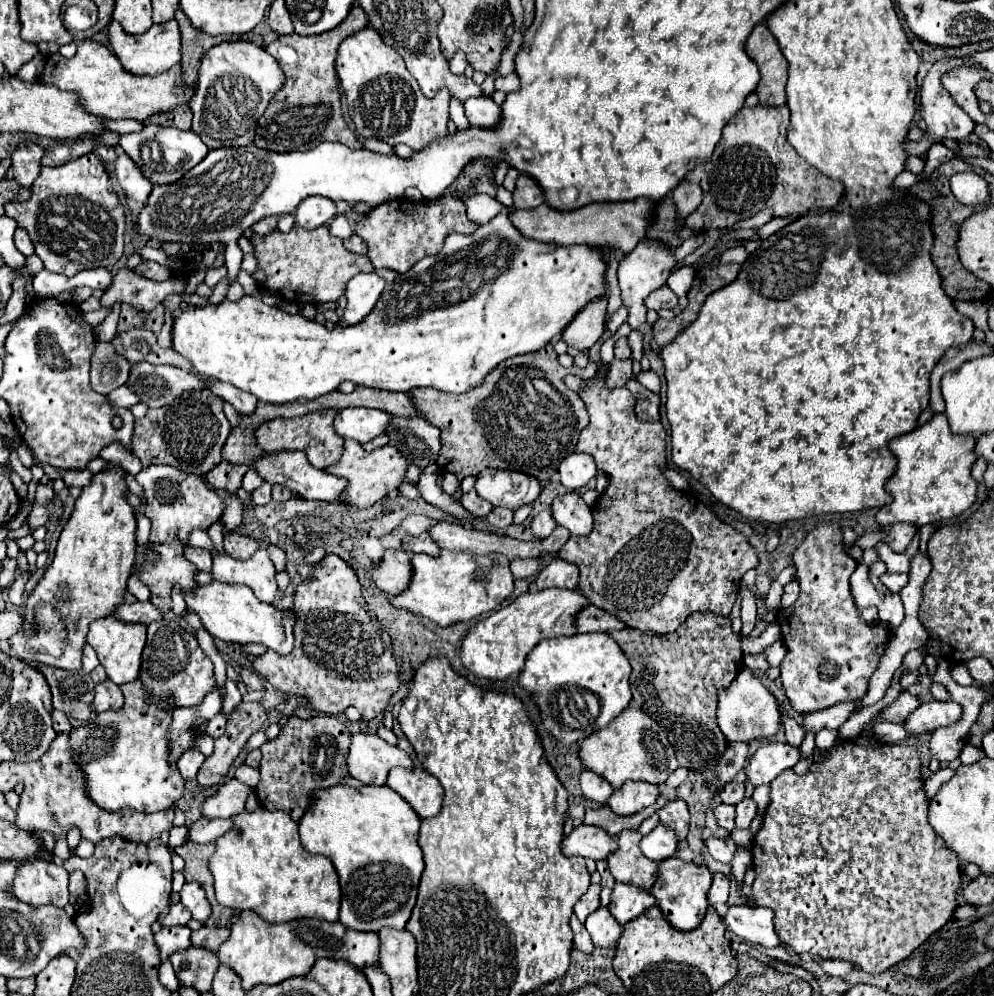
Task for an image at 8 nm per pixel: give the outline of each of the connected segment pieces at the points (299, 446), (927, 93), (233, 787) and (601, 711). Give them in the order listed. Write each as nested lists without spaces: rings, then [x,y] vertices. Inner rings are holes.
[[[320,410],[320,412],[312,412],[300,418],[274,418],[264,422],[258,430],[256,430],[256,440],[258,446],[268,452],[268,454],[278,454],[278,452],[296,452],[302,450],[306,452],[308,460],[312,462],[312,466],[318,468],[330,468],[334,464],[340,462],[342,452],[344,452],[344,438],[336,434],[334,430],[334,418],[336,418],[338,410]]]
[[[942,60],[942,62],[934,62],[934,66],[930,68],[930,72],[926,74],[924,84],[922,84],[922,90],[920,90],[920,96],[922,96],[922,100],[920,100],[920,112],[922,112],[922,116],[924,116],[924,120],[926,120],[926,134],[928,134],[928,136],[926,136],[926,140],[920,140],[920,142],[908,142],[908,144],[906,144],[908,154],[920,156],[920,154],[928,152],[930,144],[942,142],[942,140],[946,140],[946,138],[964,142],[964,140],[968,138],[968,134],[974,130],[974,122],[970,120],[970,116],[966,116],[966,114],[954,104],[952,96],[950,96],[950,94],[942,88],[942,84],[940,84],[940,76],[944,74],[944,70],[950,70],[952,66],[958,66],[958,64],[962,64],[962,60],[950,60],[950,62],[946,62],[946,64],[944,64],[944,60]]]
[[[236,778],[218,786],[218,790],[212,796],[206,796],[202,804],[202,818],[216,820],[216,818],[232,818],[246,808],[248,794],[252,792],[250,786],[238,782]]]
[[[604,632],[560,636],[540,642],[520,672],[518,684],[540,710],[540,720],[560,744],[580,744],[588,734],[604,728],[632,700],[630,664],[620,646]]]

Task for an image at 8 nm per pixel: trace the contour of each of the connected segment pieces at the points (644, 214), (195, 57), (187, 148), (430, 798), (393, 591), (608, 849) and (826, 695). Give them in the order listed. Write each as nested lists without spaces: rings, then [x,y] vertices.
[[[646,198],[632,202],[608,202],[608,204],[588,204],[578,210],[560,212],[550,204],[540,204],[532,210],[514,210],[510,214],[510,222],[518,228],[524,238],[556,244],[556,246],[572,246],[572,244],[588,244],[588,246],[614,246],[620,252],[628,254],[636,248],[640,238],[646,236],[648,228],[648,210],[652,210],[652,202]]]
[[[182,10],[176,12],[176,20],[180,24],[180,32],[182,32],[182,70],[184,70],[184,82],[194,84],[198,80],[198,70],[200,70],[200,58],[202,54],[224,42],[224,40],[242,40],[242,34],[224,34],[224,36],[210,36],[206,32],[196,30],[190,20],[186,18],[186,14]]]
[[[146,126],[142,132],[122,134],[120,146],[124,152],[144,170],[144,176],[152,184],[168,184],[180,180],[188,170],[192,170],[196,164],[200,164],[208,156],[208,146],[192,132],[184,132],[178,128],[164,128],[164,126]]]
[[[394,768],[388,774],[386,786],[398,792],[418,812],[420,818],[432,818],[442,808],[442,784],[424,768]]]
[[[386,550],[382,562],[374,566],[372,580],[388,596],[402,594],[414,576],[412,562],[404,550]]]
[[[580,824],[562,840],[562,854],[564,856],[582,856],[592,860],[606,860],[608,854],[616,850],[616,836],[606,834],[598,826]]]
[[[818,526],[794,552],[800,582],[800,598],[790,608],[780,608],[776,620],[788,648],[780,664],[780,680],[792,708],[800,714],[818,712],[840,702],[856,702],[866,694],[868,680],[892,636],[890,628],[876,620],[866,622],[850,592],[850,576],[856,560],[842,550],[840,526]]]

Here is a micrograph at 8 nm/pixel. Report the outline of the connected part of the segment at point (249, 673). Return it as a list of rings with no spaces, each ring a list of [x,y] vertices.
[[[242,668],[242,670],[240,670],[240,678],[242,678],[242,682],[244,682],[248,688],[252,688],[252,690],[264,688],[264,684],[262,684],[260,678],[258,678],[258,674],[256,674],[254,670],[250,670],[250,668]]]

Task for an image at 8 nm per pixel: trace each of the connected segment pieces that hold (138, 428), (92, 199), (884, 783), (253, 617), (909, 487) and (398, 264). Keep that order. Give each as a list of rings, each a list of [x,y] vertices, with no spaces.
[[[192,390],[180,394],[170,406],[158,408],[158,416],[136,420],[132,436],[132,452],[142,460],[142,466],[170,464],[192,474],[206,474],[222,460],[222,446],[232,432],[224,416],[224,398],[210,390]]]
[[[92,152],[62,166],[42,168],[40,178],[32,186],[32,196],[26,202],[8,202],[6,216],[14,218],[20,228],[28,230],[34,250],[44,262],[44,268],[64,276],[74,276],[80,270],[114,266],[124,250],[124,206],[114,192],[114,184]]]
[[[860,734],[856,738],[846,740],[836,748],[824,764],[810,766],[810,772],[804,776],[794,774],[794,770],[784,770],[772,784],[770,784],[770,806],[766,808],[762,828],[754,836],[752,844],[752,856],[754,856],[754,872],[756,880],[752,884],[754,902],[758,906],[768,906],[774,910],[774,922],[776,930],[780,934],[780,940],[792,948],[796,954],[812,954],[816,958],[836,958],[836,960],[848,960],[856,964],[858,968],[880,974],[894,964],[902,962],[906,956],[910,956],[922,942],[928,940],[934,930],[940,930],[956,908],[956,892],[962,882],[960,874],[960,860],[952,850],[936,838],[936,832],[928,824],[928,798],[922,788],[922,774],[920,774],[920,754],[912,744],[884,744],[874,736]]]
[[[214,580],[212,584],[198,586],[190,594],[186,594],[184,600],[188,608],[200,616],[204,628],[214,638],[220,638],[224,642],[236,642],[236,644],[264,644],[268,650],[274,650],[278,654],[292,652],[296,614],[292,610],[284,610],[260,602],[248,586],[224,584]]]
[[[934,414],[924,426],[894,438],[890,446],[898,456],[898,470],[888,480],[886,492],[894,500],[878,510],[878,524],[908,522],[914,526],[924,526],[942,522],[960,516],[976,502],[978,486],[970,474],[976,462],[976,438],[956,438],[950,430],[946,414]]]
[[[440,196],[436,200],[398,198],[374,206],[356,224],[356,236],[368,244],[368,256],[376,268],[390,268],[406,274],[418,260],[438,254],[448,234],[474,234],[480,226],[466,216],[466,206],[456,196]]]

